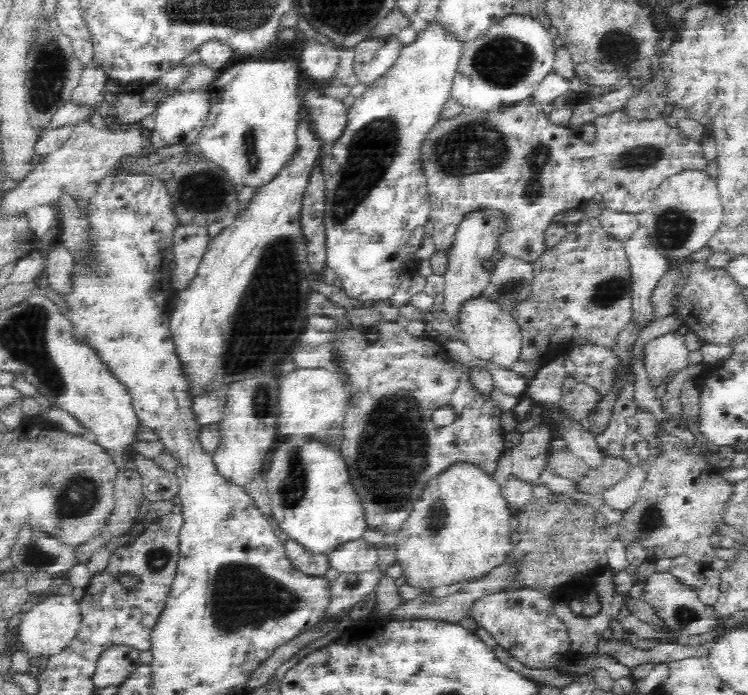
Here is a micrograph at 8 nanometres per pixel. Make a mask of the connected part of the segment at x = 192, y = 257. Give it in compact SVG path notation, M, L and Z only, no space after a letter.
M184 225L175 231L170 276L174 291L184 291L192 283L212 239L206 226Z

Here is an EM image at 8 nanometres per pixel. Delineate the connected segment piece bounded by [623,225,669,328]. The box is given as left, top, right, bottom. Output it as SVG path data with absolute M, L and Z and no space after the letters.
M640 225L624 242L632 288L632 318L646 328L652 320L650 296L666 274L668 259L652 244L648 230Z

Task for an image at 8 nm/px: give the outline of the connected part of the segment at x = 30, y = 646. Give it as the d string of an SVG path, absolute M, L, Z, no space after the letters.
M71 594L50 595L34 603L32 608L27 611L22 622L18 626L16 637L18 647L28 652L28 657L49 659L70 645L70 642L78 635L82 615L80 615L79 600Z

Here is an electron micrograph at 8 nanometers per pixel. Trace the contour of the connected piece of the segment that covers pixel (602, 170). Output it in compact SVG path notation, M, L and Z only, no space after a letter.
M531 96L509 107L475 112L468 123L464 120L458 124L458 118L452 120L452 126L448 126L448 120L436 122L422 146L435 250L452 250L462 222L474 212L492 210L501 215L505 228L497 236L497 248L504 254L533 263L547 249L544 236L558 214L572 209L582 210L593 201L595 194L600 193L609 210L640 216L652 209L656 190L664 180L684 170L704 170L708 164L700 142L686 137L678 127L670 127L664 117L655 121L638 120L631 119L623 110L614 111L599 116L594 126L594 142L584 142L570 127L552 124L548 108Z

